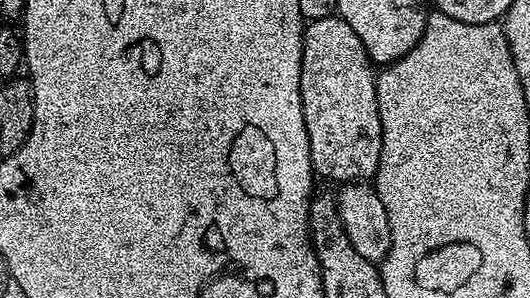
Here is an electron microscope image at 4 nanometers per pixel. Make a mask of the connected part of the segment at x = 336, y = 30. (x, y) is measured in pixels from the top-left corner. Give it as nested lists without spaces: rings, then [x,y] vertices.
[[[340,16],[315,20],[305,26],[301,99],[314,175],[322,174],[336,184],[372,179],[379,168],[383,140],[375,64],[363,48],[363,40],[355,36],[355,28]]]

